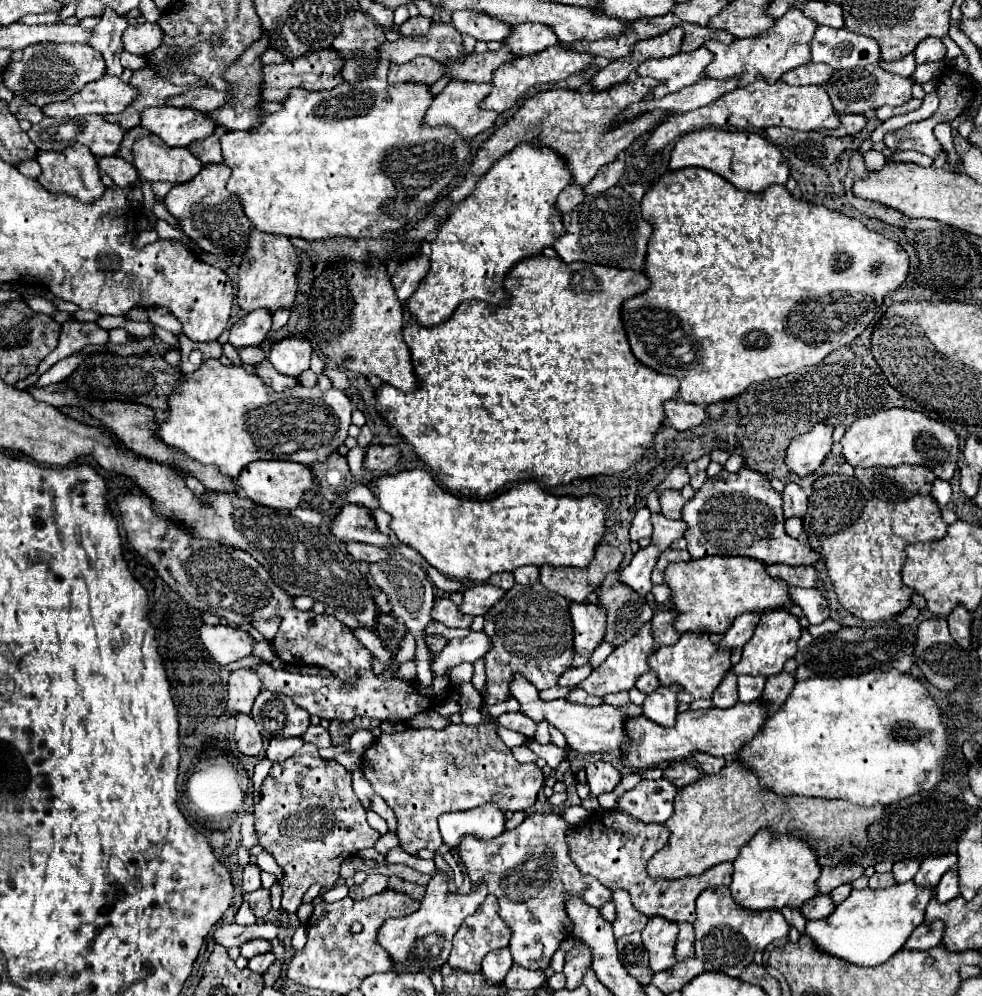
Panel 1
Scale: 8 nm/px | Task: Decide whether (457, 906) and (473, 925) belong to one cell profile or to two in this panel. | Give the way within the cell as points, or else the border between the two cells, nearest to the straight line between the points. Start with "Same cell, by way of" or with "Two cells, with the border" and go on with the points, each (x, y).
Two cells, with the border (447, 963), (453, 947), (452, 941), (455, 934), (464, 923), (464, 920), (476, 912), (489, 893)

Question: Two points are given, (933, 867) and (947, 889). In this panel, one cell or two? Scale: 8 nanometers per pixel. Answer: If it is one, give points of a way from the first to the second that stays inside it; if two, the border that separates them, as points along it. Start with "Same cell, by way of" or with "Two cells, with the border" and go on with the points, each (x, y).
Two cells, with the border (934, 890), (936, 889), (936, 886), (940, 883), (942, 876), (944, 876), (944, 874), (946, 874), (948, 870), (957, 867)

